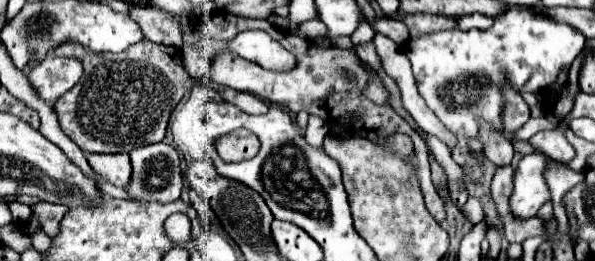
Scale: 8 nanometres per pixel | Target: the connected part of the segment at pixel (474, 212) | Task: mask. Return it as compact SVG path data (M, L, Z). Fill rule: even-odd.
M469 196L469 200L467 200L463 212L465 212L465 218L467 218L471 224L477 224L477 222L481 222L481 220L485 218L483 204L481 204L481 200L475 198L475 196Z

